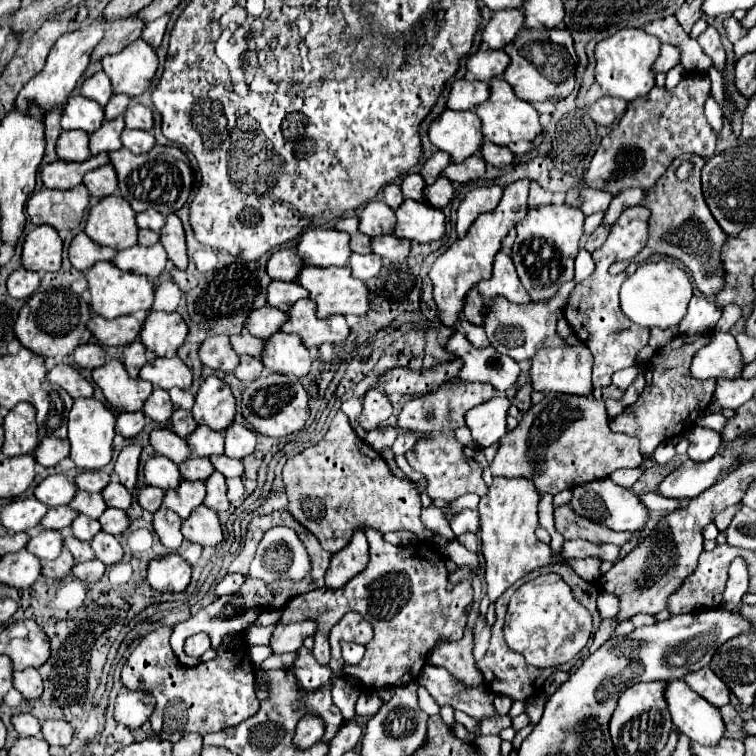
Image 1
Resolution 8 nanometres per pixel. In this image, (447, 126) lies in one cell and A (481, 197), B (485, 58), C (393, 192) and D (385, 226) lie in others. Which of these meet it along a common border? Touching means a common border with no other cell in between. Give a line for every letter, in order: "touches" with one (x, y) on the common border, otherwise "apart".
A: apart
B: apart
C: apart
D: apart

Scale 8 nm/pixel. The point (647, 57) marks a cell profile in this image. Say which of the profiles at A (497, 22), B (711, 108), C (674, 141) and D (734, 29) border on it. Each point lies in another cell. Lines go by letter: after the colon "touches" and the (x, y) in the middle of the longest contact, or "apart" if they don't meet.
A: apart
B: apart
C: touches (643, 95)
D: apart

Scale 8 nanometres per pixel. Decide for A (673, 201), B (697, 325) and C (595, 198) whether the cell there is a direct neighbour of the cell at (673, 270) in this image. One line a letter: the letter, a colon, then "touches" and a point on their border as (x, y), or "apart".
A: touches (674, 261)
B: touches (687, 310)
C: apart

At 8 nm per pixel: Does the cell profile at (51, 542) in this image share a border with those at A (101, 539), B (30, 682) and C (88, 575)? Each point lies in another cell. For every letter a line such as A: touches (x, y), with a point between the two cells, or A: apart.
A: apart
B: apart
C: apart

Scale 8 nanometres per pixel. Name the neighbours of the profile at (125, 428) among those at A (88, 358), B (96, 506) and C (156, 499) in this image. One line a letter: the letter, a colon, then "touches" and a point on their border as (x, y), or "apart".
A: apart
B: apart
C: apart

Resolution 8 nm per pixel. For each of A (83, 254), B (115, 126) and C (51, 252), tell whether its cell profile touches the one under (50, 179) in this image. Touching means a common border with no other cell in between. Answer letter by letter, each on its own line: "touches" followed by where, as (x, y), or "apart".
A: apart
B: touches (101, 152)
C: apart

